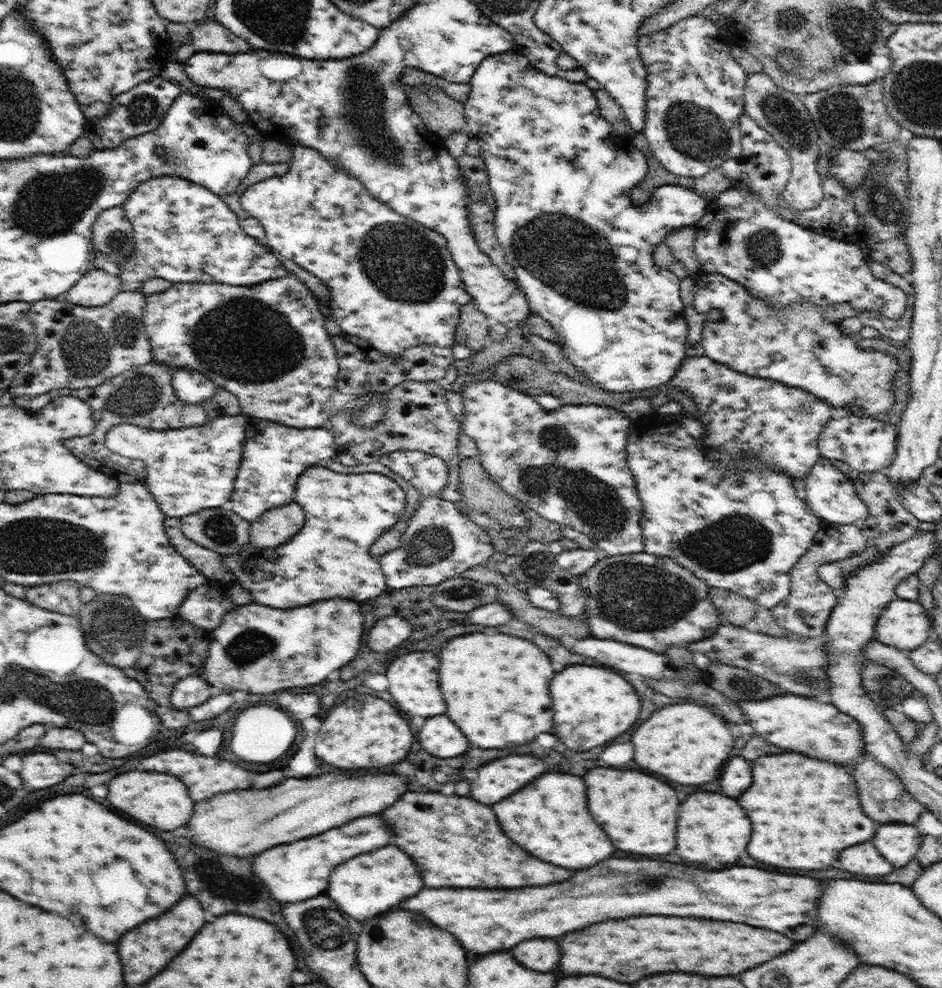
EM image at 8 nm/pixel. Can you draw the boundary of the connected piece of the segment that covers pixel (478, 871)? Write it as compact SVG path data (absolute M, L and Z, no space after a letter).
M406 792L382 816L396 832L396 846L416 862L428 888L444 884L454 888L524 888L562 882L572 876L570 870L538 860L522 850L502 832L492 808L472 798L444 796L440 792Z

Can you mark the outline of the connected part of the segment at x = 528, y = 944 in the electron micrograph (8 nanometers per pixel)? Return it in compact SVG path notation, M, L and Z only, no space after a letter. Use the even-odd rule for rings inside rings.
M536 938L520 942L512 952L520 964L526 964L526 968L536 968L538 972L554 970L560 960L560 946L552 938Z

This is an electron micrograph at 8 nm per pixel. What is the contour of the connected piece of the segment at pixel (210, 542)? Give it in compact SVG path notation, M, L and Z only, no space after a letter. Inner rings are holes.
M230 502L179 518L182 532L195 546L222 555L237 553L251 542L250 525L230 508Z

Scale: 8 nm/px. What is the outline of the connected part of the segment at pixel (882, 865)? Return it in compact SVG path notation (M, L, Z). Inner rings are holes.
M872 842L856 844L852 848L846 848L840 856L842 868L854 874L866 874L866 876L886 876L892 872L892 866L880 856L880 852L874 848Z

